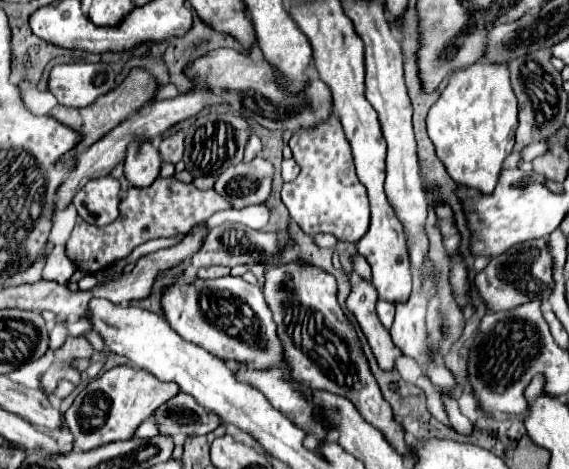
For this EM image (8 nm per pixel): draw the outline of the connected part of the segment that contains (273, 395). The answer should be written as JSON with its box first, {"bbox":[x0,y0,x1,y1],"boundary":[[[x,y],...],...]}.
{"bbox":[235,363,327,451],"boundary":[[[241,363],[235,367],[237,367],[237,377],[241,381],[255,385],[261,393],[267,395],[267,399],[275,409],[283,411],[283,415],[287,415],[293,423],[301,425],[307,431],[305,445],[315,451],[319,445],[319,439],[327,437],[327,431],[313,419],[311,405],[305,401],[305,397],[301,397],[293,381],[287,381],[283,373],[279,373],[279,369],[257,371],[257,369],[247,369]]]}

